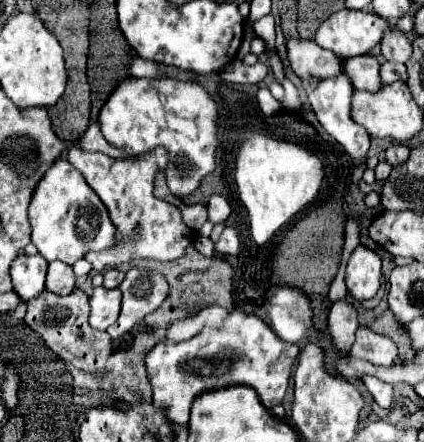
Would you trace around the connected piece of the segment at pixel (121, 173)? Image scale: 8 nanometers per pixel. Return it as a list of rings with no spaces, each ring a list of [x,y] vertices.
[[[69,148],[67,160],[83,174],[87,184],[95,190],[95,194],[107,206],[111,220],[119,228],[123,228],[123,232],[129,232],[129,228],[133,228],[135,224],[141,226],[141,236],[137,242],[125,244],[121,250],[113,250],[113,252],[87,254],[85,260],[93,266],[93,270],[103,272],[107,268],[121,266],[135,258],[149,258],[149,260],[159,260],[159,262],[177,260],[185,254],[187,246],[195,244],[197,232],[185,224],[181,210],[175,204],[155,196],[155,178],[159,172],[165,172],[169,164],[169,152],[165,148],[155,148],[133,160],[111,158],[103,152],[83,154],[77,148]]]

